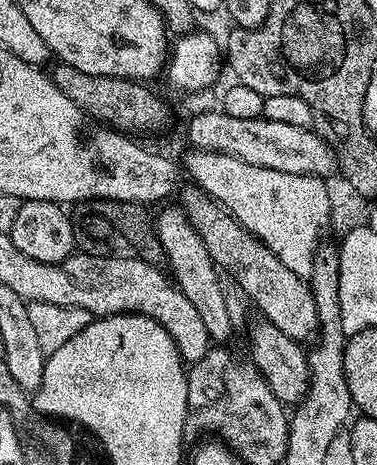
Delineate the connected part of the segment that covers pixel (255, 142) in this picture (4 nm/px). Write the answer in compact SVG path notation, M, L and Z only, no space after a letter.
M218 108L207 109L205 113L195 113L190 120L186 134L190 137L189 145L193 149L236 156L236 160L244 160L248 164L256 164L260 168L272 168L278 172L315 176L335 173L335 147L329 146L317 134L317 129L308 126L296 128L294 124L279 124L276 120L263 117L236 120L236 116L223 114Z

